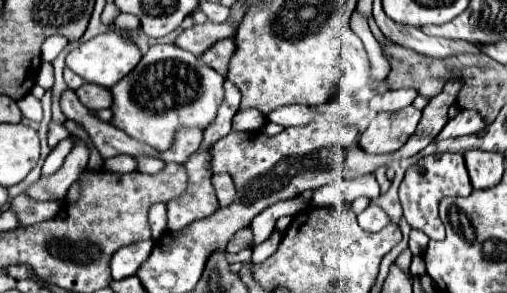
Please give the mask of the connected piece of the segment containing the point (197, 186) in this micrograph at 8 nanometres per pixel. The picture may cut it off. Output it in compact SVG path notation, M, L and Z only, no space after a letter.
M210 148L198 150L186 164L188 172L188 198L178 196L166 204L168 210L168 228L170 230L182 230L194 220L208 218L216 212L216 194L212 188L212 172L210 172L210 160L208 154Z

